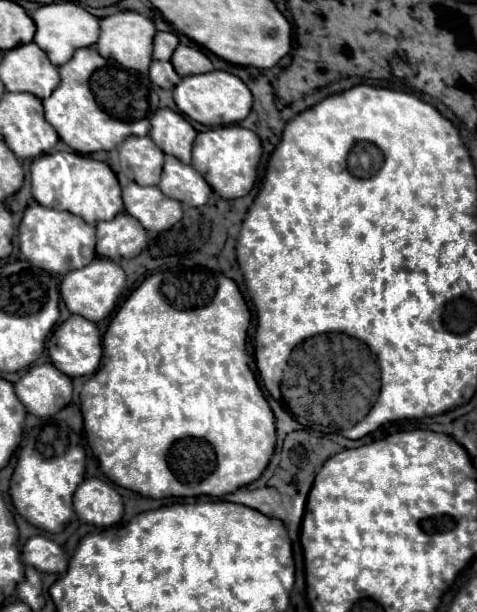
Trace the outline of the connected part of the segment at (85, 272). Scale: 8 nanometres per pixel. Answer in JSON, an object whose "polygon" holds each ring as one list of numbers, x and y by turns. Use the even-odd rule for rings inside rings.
{"polygon":[[95,258,91,264,71,270,61,280,61,298,71,314,79,314,91,322,99,322,105,316,109,316,117,304,117,298,121,296,125,286,125,272,119,264,107,258]]}

